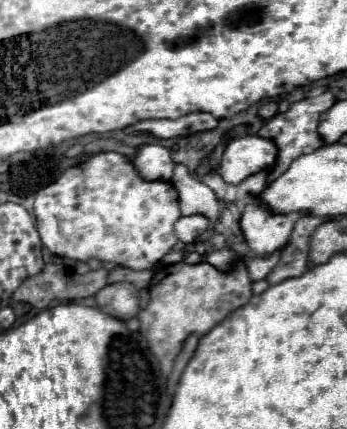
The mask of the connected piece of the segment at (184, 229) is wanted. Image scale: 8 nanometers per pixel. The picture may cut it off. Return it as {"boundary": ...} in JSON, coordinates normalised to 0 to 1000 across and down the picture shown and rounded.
{"boundary":[[[545,501],[545,506],[516,506],[504,520],[504,548],[533,562],[550,566],[579,538],[591,538],[597,529],[597,510],[585,501]]]}

